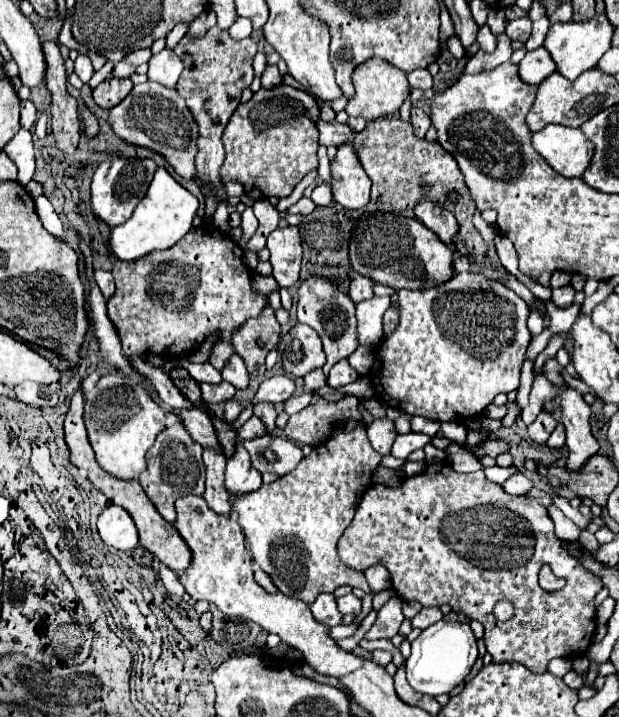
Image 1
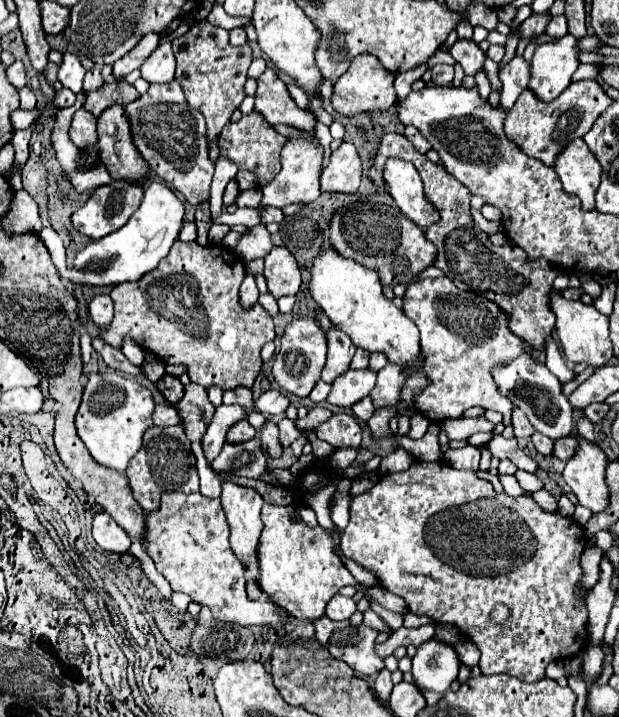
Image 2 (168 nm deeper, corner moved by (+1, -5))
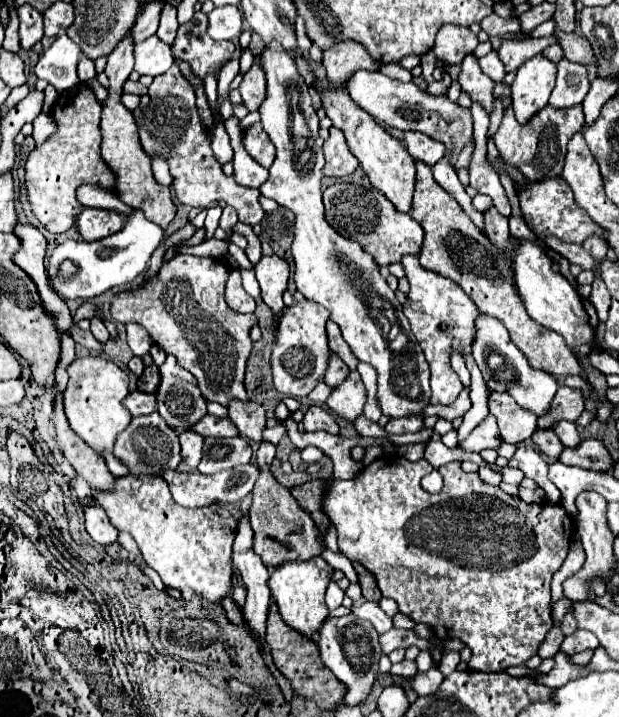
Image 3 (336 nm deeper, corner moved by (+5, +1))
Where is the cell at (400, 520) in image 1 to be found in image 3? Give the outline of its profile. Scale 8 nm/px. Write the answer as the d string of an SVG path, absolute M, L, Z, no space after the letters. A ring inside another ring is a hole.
M384 454L376 462L366 466L362 470L362 474L352 478L352 480L334 480L332 478L330 486L328 486L326 500L324 500L324 510L330 516L330 522L338 530L338 548L352 562L360 562L368 572L372 572L376 576L382 596L394 598L398 602L398 608L400 608L402 614L410 616L414 622L428 624L432 628L434 636L438 636L442 640L460 638L466 646L470 646L472 648L472 660L468 662L468 668L478 670L478 672L504 672L510 666L520 666L520 664L524 664L526 660L530 660L532 656L538 654L540 644L544 642L546 634L552 628L550 580L552 580L552 574L556 570L560 570L560 566L566 560L570 542L572 542L574 532L576 532L576 522L574 522L572 516L566 514L566 510L560 504L550 504L550 502L528 504L520 496L506 494L498 486L486 484L478 474L464 472L460 468L460 462L448 462L448 464L438 468L438 472L444 478L444 486L438 494L430 494L420 486L420 480L426 474L430 474L432 470L434 470L434 466L424 458L418 460L418 462L410 462L400 454Z

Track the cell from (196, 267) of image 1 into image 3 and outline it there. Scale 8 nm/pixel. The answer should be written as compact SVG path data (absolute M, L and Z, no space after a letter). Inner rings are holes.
M176 254L172 260L164 260L158 274L146 278L138 288L118 292L110 304L110 316L114 322L130 324L136 322L144 326L152 340L166 352L176 358L176 362L192 372L198 380L198 388L206 400L214 400L222 406L228 406L232 398L246 400L244 388L244 370L252 354L250 330L258 326L256 314L238 314L224 302L224 278L230 270L218 258L200 258L192 254Z

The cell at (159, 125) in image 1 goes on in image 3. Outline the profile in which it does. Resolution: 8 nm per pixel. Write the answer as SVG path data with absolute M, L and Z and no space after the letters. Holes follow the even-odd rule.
M174 64L166 74L156 76L148 88L148 94L140 96L140 104L134 110L134 118L140 128L140 144L150 158L164 158L170 166L172 174L172 190L182 204L194 208L208 208L212 202L224 200L238 212L240 222L254 222L258 224L266 210L260 204L260 190L246 188L240 184L222 184L234 180L226 176L216 162L210 150L210 134L202 126L198 110L196 110L196 96L192 84L182 76L180 68Z

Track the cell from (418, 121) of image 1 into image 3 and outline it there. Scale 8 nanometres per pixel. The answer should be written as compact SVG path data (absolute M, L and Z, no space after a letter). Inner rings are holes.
M404 132L404 142L414 160L422 160L428 166L434 166L444 156L444 144L428 138L420 132Z

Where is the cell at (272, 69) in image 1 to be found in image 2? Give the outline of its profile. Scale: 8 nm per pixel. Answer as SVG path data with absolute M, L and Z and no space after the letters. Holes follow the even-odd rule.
M266 68L264 74L256 80L256 104L254 110L264 116L268 124L296 124L296 128L312 128L314 130L314 116L306 110L300 110L294 100L290 98L286 84L278 78L272 68Z

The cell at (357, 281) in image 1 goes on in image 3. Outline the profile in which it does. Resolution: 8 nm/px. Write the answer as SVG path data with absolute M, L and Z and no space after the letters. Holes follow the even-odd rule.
M276 42L268 44L260 58L262 68L266 70L268 92L258 112L262 116L260 122L264 132L276 146L276 160L270 166L270 178L260 186L260 192L296 214L292 244L296 264L294 282L308 300L322 304L330 312L330 320L340 326L342 338L348 342L354 356L378 370L378 404L382 414L390 418L422 414L422 408L430 402L430 370L420 344L414 340L410 322L402 312L402 304L396 300L394 290L386 284L372 256L366 254L358 242L336 234L324 218L320 192L324 140L318 134L318 116L312 108L308 86L304 78L300 78L290 54ZM396 334L406 336L406 344L400 350L390 348ZM414 384L420 386L420 394L410 398Z

